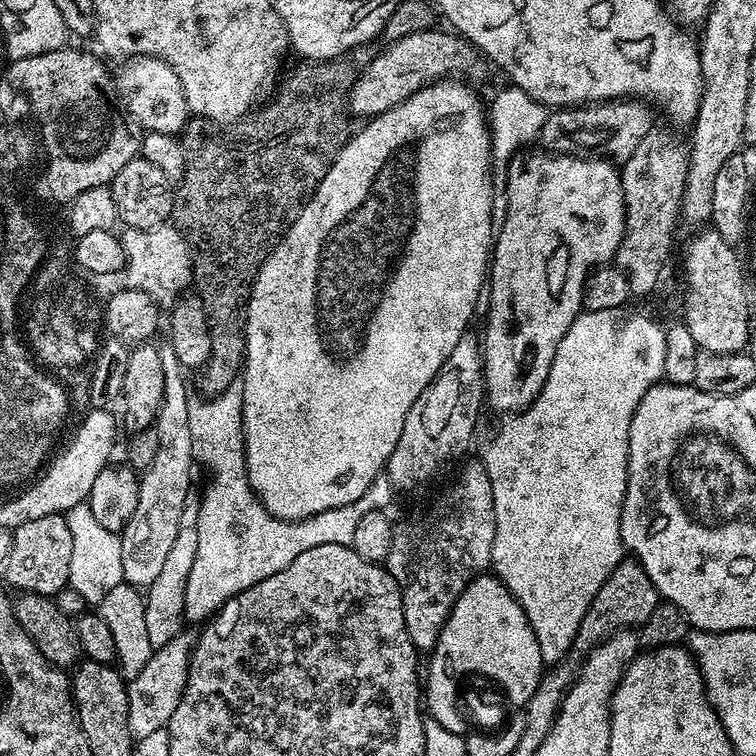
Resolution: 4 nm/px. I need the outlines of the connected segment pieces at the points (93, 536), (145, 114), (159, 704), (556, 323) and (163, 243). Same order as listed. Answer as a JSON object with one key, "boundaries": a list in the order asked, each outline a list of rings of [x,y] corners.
{"boundaries":[[[[86,502],[72,507],[64,517],[70,529],[74,547],[71,550],[69,587],[78,592],[85,603],[97,605],[114,586],[123,583],[120,535],[99,525]]],[[[138,56],[127,61],[128,64],[114,76],[114,92],[120,95],[119,103],[128,104],[127,115],[141,124],[141,129],[176,136],[184,131],[184,125],[190,119],[188,103],[182,82],[178,82],[178,74],[170,70],[166,62],[157,60],[155,56]]],[[[191,630],[175,635],[166,642],[165,646],[155,649],[148,664],[142,668],[142,672],[131,679],[128,690],[128,725],[135,739],[139,740],[156,730],[167,727],[170,718],[173,717],[185,690],[196,637],[197,633]]],[[[536,150],[533,156],[524,156],[521,160],[513,159],[511,163],[507,165],[508,168],[508,188],[506,187],[506,203],[504,211],[502,213],[502,219],[499,221],[498,231],[494,236],[494,247],[490,257],[490,275],[486,280],[486,304],[488,300],[488,325],[484,328],[484,336],[482,335],[482,357],[483,357],[483,380],[484,380],[484,395],[486,397],[486,404],[489,408],[492,407],[496,412],[504,412],[503,414],[519,414],[524,409],[529,408],[534,401],[539,398],[542,386],[546,382],[546,378],[550,374],[550,366],[554,362],[554,354],[558,350],[558,342],[562,342],[562,338],[566,334],[566,330],[570,330],[570,326],[574,322],[574,318],[579,316],[582,311],[582,305],[584,302],[584,286],[590,275],[590,273],[597,266],[604,266],[609,263],[615,257],[616,253],[620,251],[620,243],[624,237],[624,191],[622,190],[622,182],[620,181],[619,171],[609,161],[598,160],[595,158],[581,158],[578,156],[558,156],[555,154],[545,154],[543,151]]],[[[172,224],[146,231],[127,227],[124,232],[120,236],[125,258],[124,268],[129,272],[140,272],[140,276],[148,276],[152,284],[148,284],[143,292],[150,294],[152,300],[162,308],[170,308],[192,281],[192,263],[185,240]]]]}

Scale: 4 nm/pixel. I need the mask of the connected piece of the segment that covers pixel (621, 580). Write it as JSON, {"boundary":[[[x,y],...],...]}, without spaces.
{"boundary":[[[625,558],[621,560],[618,566],[602,582],[602,590],[594,598],[594,602],[588,607],[588,612],[582,618],[582,626],[578,626],[578,634],[572,643],[572,652],[577,657],[583,658],[588,655],[592,649],[597,648],[607,636],[612,636],[615,632],[635,629],[644,624],[650,614],[662,603],[660,591],[650,582],[650,574],[640,565],[639,560],[635,558]]]}

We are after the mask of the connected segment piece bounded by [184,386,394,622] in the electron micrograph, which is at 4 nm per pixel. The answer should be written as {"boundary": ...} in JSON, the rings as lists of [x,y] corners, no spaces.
{"boundary":[[[239,387],[228,388],[220,396],[200,398],[197,404],[196,401],[189,403],[188,417],[192,451],[195,459],[208,467],[212,485],[204,500],[199,501],[198,551],[190,578],[186,578],[185,621],[205,621],[221,611],[228,599],[229,603],[250,586],[270,578],[270,574],[286,570],[298,554],[306,554],[306,550],[314,550],[314,546],[351,545],[362,514],[387,509],[394,496],[387,475],[381,474],[362,498],[346,506],[319,512],[305,520],[280,520],[266,511],[248,484],[248,473],[244,470],[244,423]]]}

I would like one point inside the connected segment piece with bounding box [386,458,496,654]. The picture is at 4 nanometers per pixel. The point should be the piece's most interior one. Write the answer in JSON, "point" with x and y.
{"point":[451,543]}

